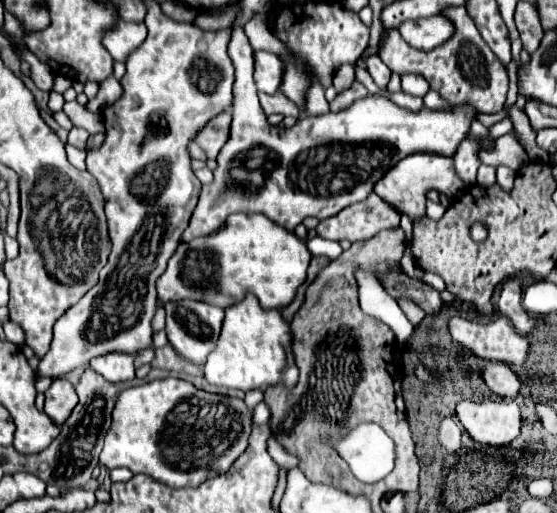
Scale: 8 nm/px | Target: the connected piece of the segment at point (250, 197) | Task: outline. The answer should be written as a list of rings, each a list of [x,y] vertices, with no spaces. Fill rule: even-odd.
[[[233,26],[227,52],[235,66],[235,104],[231,136],[217,156],[217,168],[213,172],[215,180],[211,184],[205,184],[201,190],[199,204],[183,234],[183,242],[215,232],[233,212],[265,214],[271,222],[283,226],[289,232],[293,232],[293,228],[309,216],[317,220],[335,216],[343,208],[365,200],[373,192],[373,184],[393,164],[397,164],[397,160],[409,156],[409,152],[441,152],[443,156],[455,156],[459,144],[469,136],[471,122],[479,114],[479,110],[469,104],[455,106],[449,110],[429,110],[423,106],[415,114],[411,110],[397,106],[389,98],[367,96],[363,100],[357,100],[351,108],[337,114],[329,112],[323,116],[305,116],[299,118],[297,124],[291,128],[271,126],[257,98],[257,86],[253,82],[253,48],[241,26]]]

